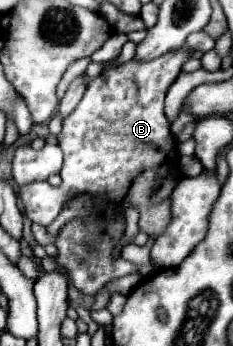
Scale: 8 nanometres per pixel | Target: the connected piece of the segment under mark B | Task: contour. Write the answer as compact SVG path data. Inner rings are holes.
M188 50L178 52L166 52L166 56L160 56L150 62L138 62L130 60L122 66L114 66L104 70L98 78L94 78L76 110L62 122L62 132L58 134L58 146L64 152L64 166L62 166L62 184L58 188L49 185L46 181L34 182L20 188L20 198L26 208L26 216L30 216L32 222L38 222L42 226L48 226L56 220L56 216L62 212L66 200L74 194L90 194L90 196L102 196L104 206L90 216L74 218L68 224L62 226L54 246L58 248L56 264L60 270L66 272L68 280L82 292L96 296L108 282L122 278L126 274L136 272L136 266L132 262L126 262L124 258L114 258L114 248L118 246L120 238L124 236L124 216L126 210L138 208L140 220L138 226L142 232L146 232L150 238L158 238L166 226L172 220L170 210L170 198L162 202L152 202L154 194L160 190L162 182L170 174L178 174L178 154L176 144L170 134L170 122L164 116L164 98L170 88L170 84L176 80L176 76L182 70L182 64L188 60Z

